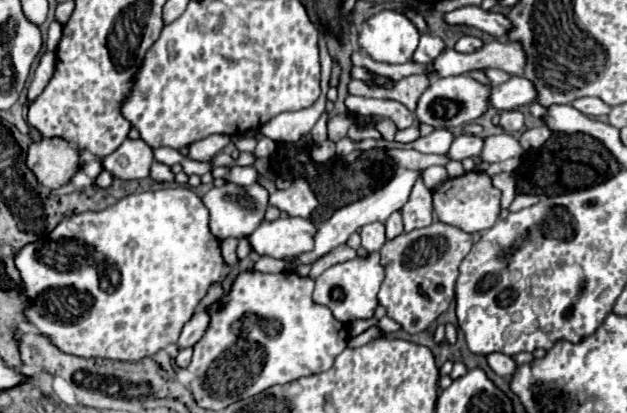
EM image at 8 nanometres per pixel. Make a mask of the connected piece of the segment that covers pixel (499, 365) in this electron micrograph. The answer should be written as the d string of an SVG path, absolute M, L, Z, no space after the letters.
M490 353L490 357L486 357L486 359L488 359L488 365L490 365L498 375L502 375L502 377L510 377L510 375L514 375L516 369L518 369L516 361L514 361L512 357L502 355L502 353Z

